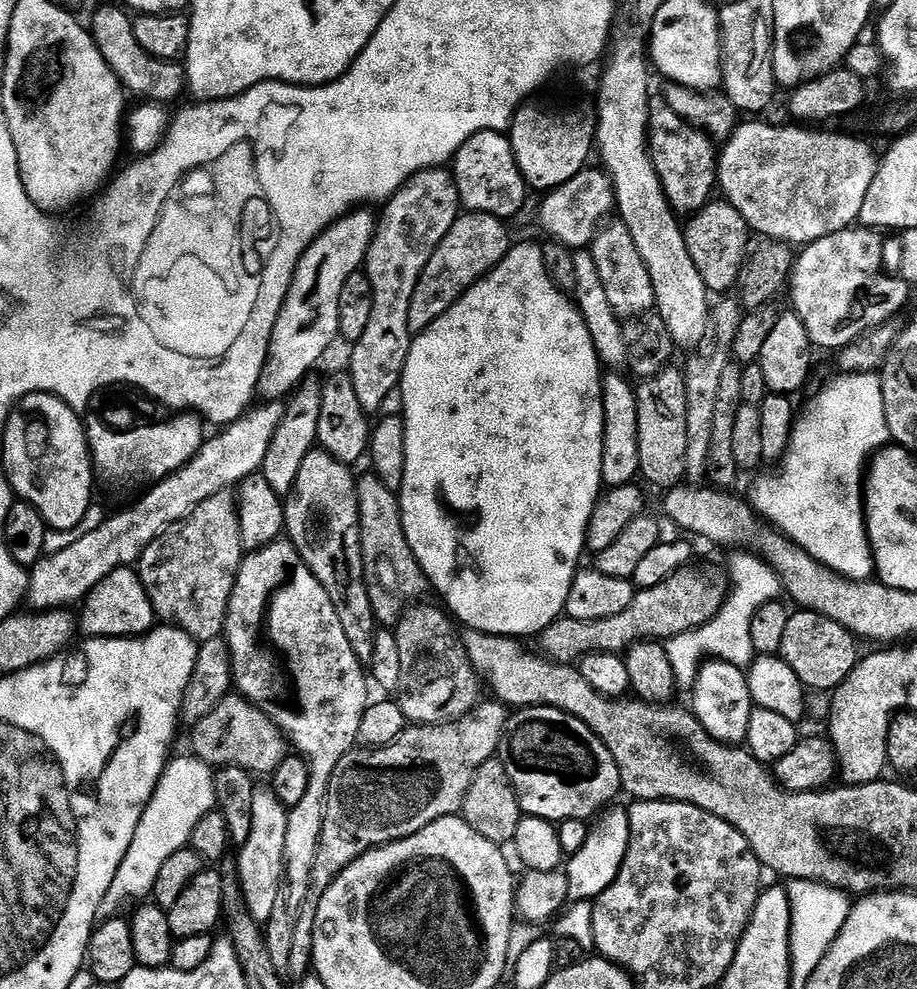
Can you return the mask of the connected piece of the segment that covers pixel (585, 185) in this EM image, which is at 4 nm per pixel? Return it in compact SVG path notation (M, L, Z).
M585 167L570 182L560 188L553 188L547 193L544 205L540 208L540 224L549 232L551 239L558 244L565 244L573 250L584 250L596 238L600 219L616 207L616 192L612 189L612 179L599 167Z

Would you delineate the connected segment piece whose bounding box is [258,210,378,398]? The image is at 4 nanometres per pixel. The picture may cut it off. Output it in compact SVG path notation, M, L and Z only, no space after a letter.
M353 210L349 212L348 215L342 217L341 220L330 225L325 232L320 233L311 246L305 250L304 257L300 260L300 265L296 267L296 272L292 275L292 285L286 294L284 305L281 308L281 313L278 314L278 318L276 319L276 325L272 327L272 340L268 343L268 356L264 362L264 368L260 371L260 380L258 383L258 392L260 396L264 395L264 398L276 398L272 396L285 395L284 397L287 397L289 393L291 393L293 389L295 389L297 385L299 385L301 381L303 381L305 377L311 373L308 371L310 371L311 368L323 358L324 351L326 351L327 348L335 342L335 340L338 340L338 337L340 336L340 299L342 298L342 286L346 286L346 278L350 278L350 274L361 271L362 265L365 263L368 255L368 248L372 245L372 234L376 231L376 225L378 223L377 217L375 215L371 216L368 212L371 211Z

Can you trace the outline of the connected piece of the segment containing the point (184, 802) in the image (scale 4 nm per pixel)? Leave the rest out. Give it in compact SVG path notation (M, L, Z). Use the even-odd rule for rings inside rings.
M191 754L175 760L176 757L160 775L158 786L138 822L138 830L134 830L134 842L130 842L130 850L126 850L126 858L122 866L118 866L118 874L98 906L97 917L115 917L123 900L140 902L151 897L154 882L158 882L158 873L162 870L162 862L166 862L170 854L189 847L194 826L198 826L198 822L202 822L202 818L216 808L213 769Z

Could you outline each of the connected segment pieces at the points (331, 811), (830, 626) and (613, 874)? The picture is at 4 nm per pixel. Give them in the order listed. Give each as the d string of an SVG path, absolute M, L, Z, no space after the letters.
M499 702L484 703L477 703L464 716L449 720L447 724L405 727L404 733L386 746L360 746L340 759L329 778L328 791L324 798L320 842L316 848L316 857L312 860L310 896L313 901L321 900L341 870L348 864L353 864L371 848L381 848L383 844L393 844L395 840L412 836L418 830L430 826L430 822L443 816L457 815L463 809L466 790L478 766L497 755L510 715L509 709Z
M796 610L786 622L786 634L782 634L778 655L794 670L805 689L817 688L820 692L831 693L856 669L856 644L857 637L847 632L838 622L811 610Z
M619 804L603 809L589 825L586 842L577 854L569 857L564 866L569 901L593 901L605 892L617 877L629 846L629 816Z

